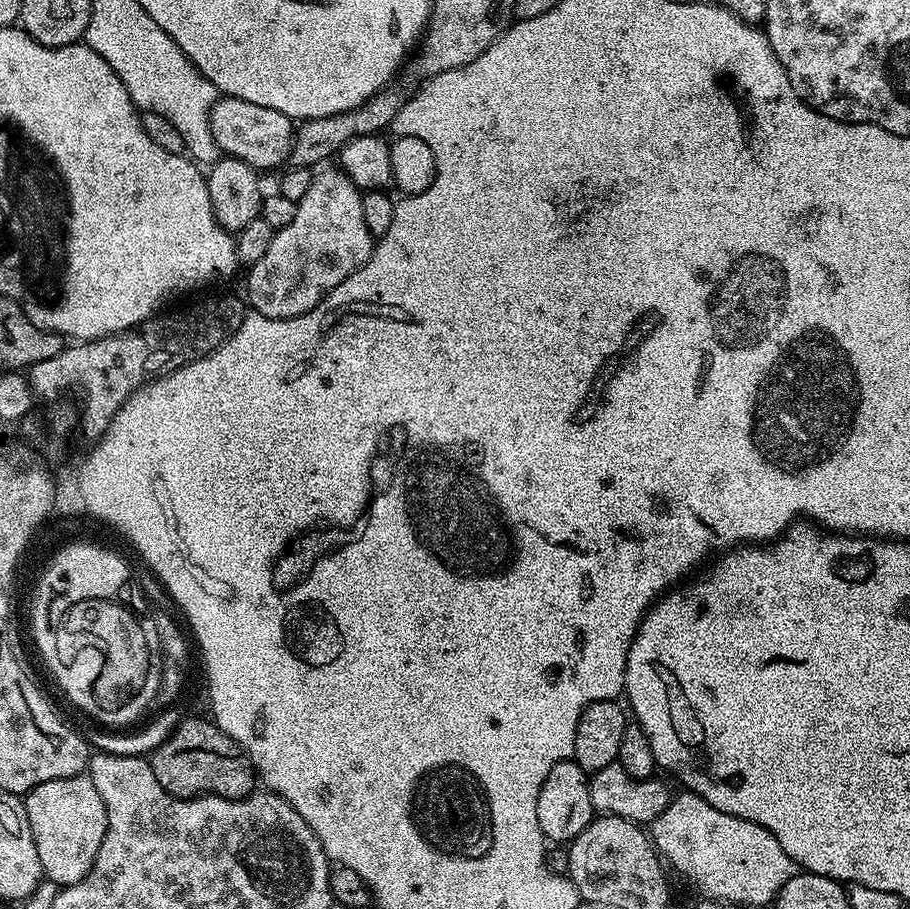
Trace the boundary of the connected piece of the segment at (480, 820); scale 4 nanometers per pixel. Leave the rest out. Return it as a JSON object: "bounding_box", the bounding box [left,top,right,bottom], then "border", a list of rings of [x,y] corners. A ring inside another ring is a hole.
{"bounding_box":[414,760,496,864],"border":[[[447,760],[445,764],[431,764],[424,768],[416,783],[415,799],[418,807],[414,812],[414,831],[420,840],[428,843],[432,859],[473,864],[484,855],[486,848],[496,848],[496,812],[492,812],[488,784],[479,784],[466,766],[456,760]],[[480,835],[484,835],[486,844],[480,841]],[[452,839],[456,839],[456,844],[448,844],[448,840]]]}

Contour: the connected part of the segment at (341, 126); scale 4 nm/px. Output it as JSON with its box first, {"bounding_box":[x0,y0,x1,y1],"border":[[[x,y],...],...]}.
{"bounding_box":[291,86,405,168],"border":[[[389,86],[371,96],[365,104],[358,106],[353,112],[303,121],[294,132],[291,163],[297,168],[316,166],[319,160],[324,160],[327,156],[335,157],[345,144],[358,136],[374,136],[391,129],[392,119],[404,105],[405,99],[405,93],[400,93],[396,86]]]}

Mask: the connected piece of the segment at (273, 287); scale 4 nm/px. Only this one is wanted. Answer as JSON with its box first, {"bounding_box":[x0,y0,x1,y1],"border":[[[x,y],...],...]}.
{"bounding_box":[247,166,374,318],"border":[[[332,166],[325,172],[317,171],[310,182],[310,190],[296,203],[296,213],[290,226],[276,229],[274,238],[266,254],[258,258],[256,264],[247,269],[247,303],[251,311],[261,312],[266,318],[294,318],[310,311],[327,296],[334,286],[338,286],[352,273],[370,259],[374,247],[374,238],[366,230],[366,218],[362,218],[362,192],[350,182],[346,173]]]}

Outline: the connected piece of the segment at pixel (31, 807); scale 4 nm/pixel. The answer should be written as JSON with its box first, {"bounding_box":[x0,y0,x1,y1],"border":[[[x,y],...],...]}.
{"bounding_box":[23,774,106,885],"border":[[[87,774],[42,782],[23,797],[26,818],[30,822],[30,834],[34,838],[34,846],[38,850],[38,862],[42,866],[44,876],[53,880],[56,885],[73,884],[92,870],[98,858],[98,846],[102,846],[102,838],[106,834],[106,806],[102,802],[102,794],[94,787],[94,782]]]}

